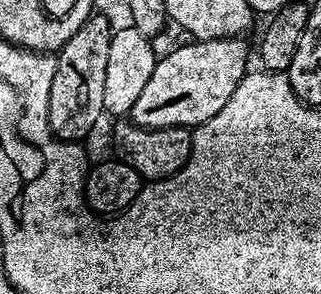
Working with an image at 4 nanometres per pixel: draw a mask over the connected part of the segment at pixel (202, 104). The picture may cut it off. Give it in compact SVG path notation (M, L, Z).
M222 37L219 41L190 40L157 62L147 87L135 99L131 114L133 124L142 129L166 129L167 127L196 127L209 121L223 110L232 93L244 79L249 65L249 49L244 40Z

